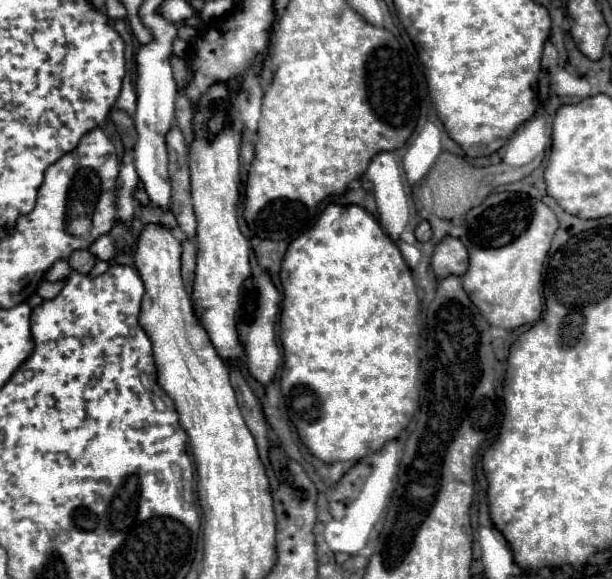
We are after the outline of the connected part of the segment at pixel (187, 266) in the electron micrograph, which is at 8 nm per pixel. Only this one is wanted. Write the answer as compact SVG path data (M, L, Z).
M181 240L183 254L181 254L181 276L185 282L185 290L191 292L193 278L195 278L195 240Z

